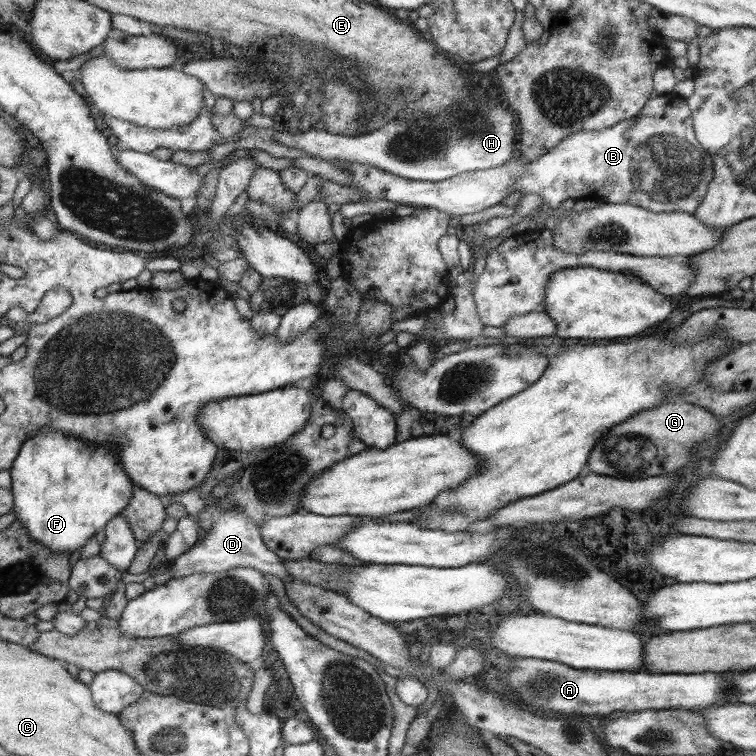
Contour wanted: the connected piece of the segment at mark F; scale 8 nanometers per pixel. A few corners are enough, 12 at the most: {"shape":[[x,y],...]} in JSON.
{"shape":[[42,429],[8,471],[13,516],[74,552],[135,489],[111,444]]}

